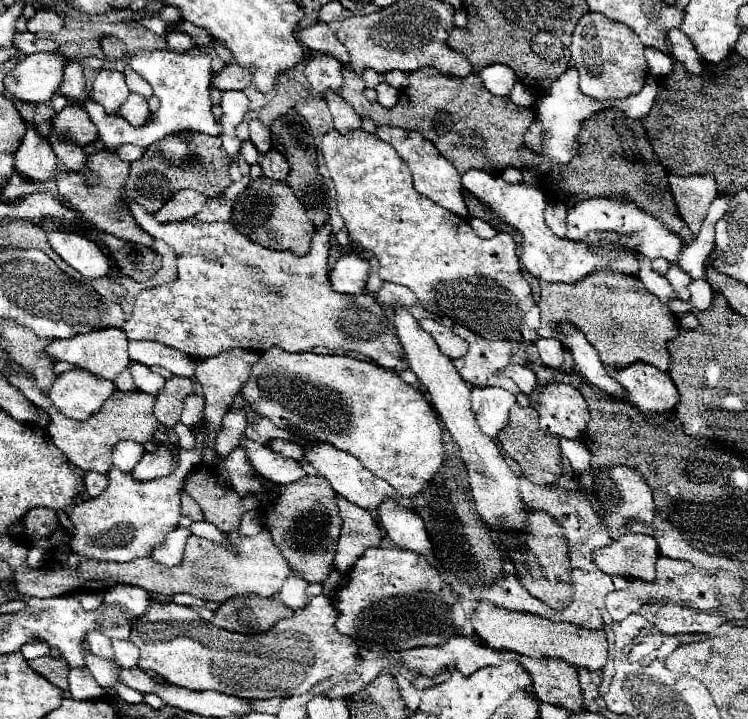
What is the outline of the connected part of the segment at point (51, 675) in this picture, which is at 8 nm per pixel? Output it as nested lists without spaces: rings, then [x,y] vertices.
[[[42,656],[42,658],[36,658],[36,660],[28,660],[28,666],[32,670],[36,670],[40,676],[44,676],[46,680],[50,680],[52,684],[56,684],[58,688],[62,690],[68,690],[68,672],[70,672],[70,666],[66,662],[64,656]]]

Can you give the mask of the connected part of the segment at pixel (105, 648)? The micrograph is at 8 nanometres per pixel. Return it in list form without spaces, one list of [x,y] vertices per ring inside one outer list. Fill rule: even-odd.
[[[90,630],[86,634],[86,640],[90,644],[90,652],[100,656],[100,658],[114,658],[114,650],[112,650],[112,644],[110,644],[110,638],[104,636],[102,632],[98,630]]]

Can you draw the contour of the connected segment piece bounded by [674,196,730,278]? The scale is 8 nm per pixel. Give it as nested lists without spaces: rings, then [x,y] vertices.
[[[718,196],[712,204],[710,204],[710,212],[704,218],[702,230],[696,236],[694,244],[684,246],[678,260],[674,262],[678,268],[682,268],[686,274],[690,274],[692,278],[704,278],[704,264],[710,256],[710,252],[714,250],[714,224],[718,222],[718,218],[722,218],[722,214],[726,214],[726,206],[728,206],[728,196]]]

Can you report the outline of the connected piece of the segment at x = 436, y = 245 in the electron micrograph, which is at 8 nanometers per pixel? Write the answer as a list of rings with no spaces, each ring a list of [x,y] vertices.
[[[362,128],[350,130],[348,134],[338,134],[338,130],[324,134],[322,156],[334,180],[338,212],[344,218],[350,240],[378,258],[378,274],[382,280],[410,288],[428,312],[446,316],[486,340],[538,340],[540,308],[532,298],[530,284],[520,272],[520,264],[516,262],[516,242],[508,232],[500,232],[490,240],[478,238],[464,218],[450,214],[450,210],[416,192],[412,172],[398,152],[390,144],[376,138],[376,134],[364,132]]]

